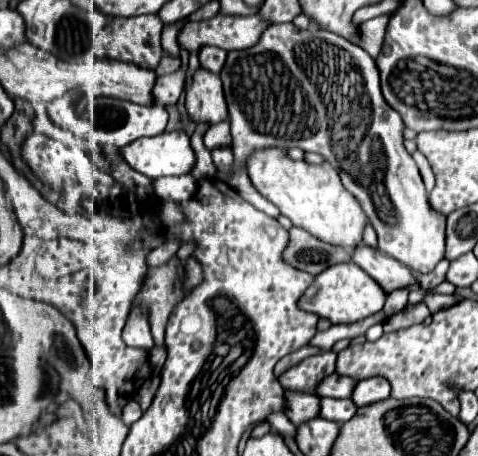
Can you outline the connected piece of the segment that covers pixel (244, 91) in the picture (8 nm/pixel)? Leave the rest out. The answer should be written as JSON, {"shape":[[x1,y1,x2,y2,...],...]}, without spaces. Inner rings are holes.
{"shape":[[273,24,263,32,261,40,253,48,229,52,219,76,223,80,225,100,229,106,235,156,231,166,231,188,241,198,269,216,271,210,277,210,255,190,247,176,245,164,253,152,263,148,301,148,305,152,317,152,327,162,331,162,331,166,339,172,343,186,361,204,377,232,381,252,421,274,431,272,439,260,445,258,445,216,435,212,429,204,429,196,417,164,403,148,405,126,401,116,385,104,379,88,379,70,375,60,363,48,329,30,299,30,293,24]]}

